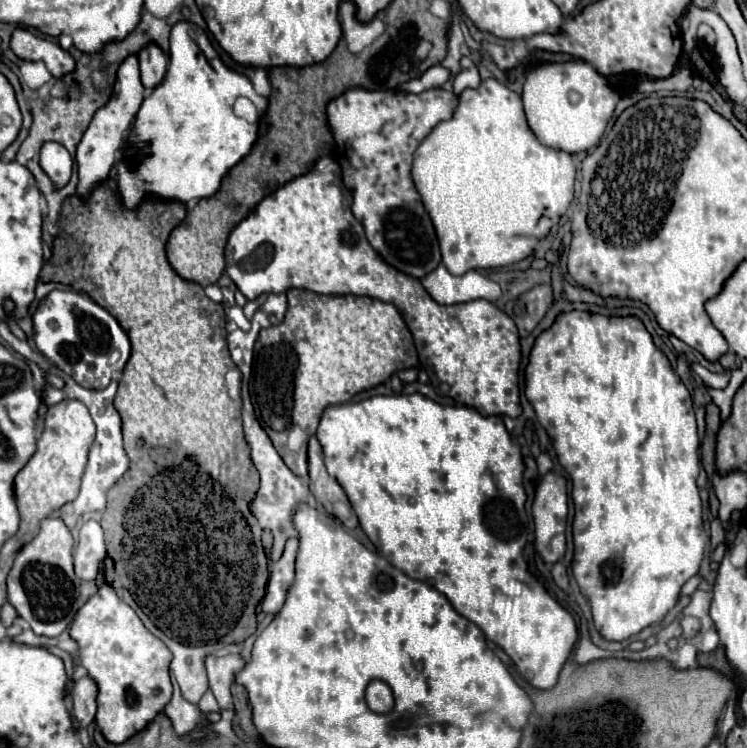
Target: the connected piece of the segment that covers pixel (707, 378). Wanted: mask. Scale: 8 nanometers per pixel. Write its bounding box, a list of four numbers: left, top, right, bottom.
[691,363,730,389]

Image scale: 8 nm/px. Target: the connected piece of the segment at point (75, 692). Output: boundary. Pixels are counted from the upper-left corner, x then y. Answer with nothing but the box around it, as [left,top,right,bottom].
[71,677,97,731]

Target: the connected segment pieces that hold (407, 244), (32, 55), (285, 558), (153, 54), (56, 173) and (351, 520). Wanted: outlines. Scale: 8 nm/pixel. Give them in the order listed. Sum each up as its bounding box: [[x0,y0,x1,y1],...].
[[327,87,457,279],[11,29,75,77],[261,537,299,613],[139,43,167,89],[41,143,73,187],[309,437,357,529]]

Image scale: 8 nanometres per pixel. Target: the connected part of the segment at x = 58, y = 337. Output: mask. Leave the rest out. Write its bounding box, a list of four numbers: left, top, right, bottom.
[33,291,131,389]

